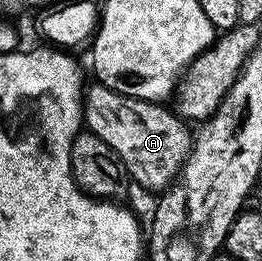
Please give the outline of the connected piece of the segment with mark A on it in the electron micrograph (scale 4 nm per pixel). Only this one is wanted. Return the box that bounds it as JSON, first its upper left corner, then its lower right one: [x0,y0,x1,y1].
[83,83,194,191]

